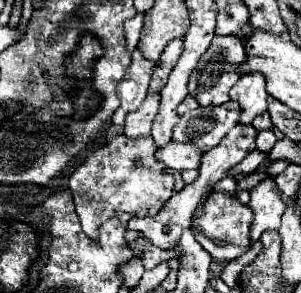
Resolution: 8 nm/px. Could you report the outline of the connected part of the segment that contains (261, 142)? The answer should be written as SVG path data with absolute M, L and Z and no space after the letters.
M262 130L262 132L258 134L258 138L256 138L256 150L260 150L260 152L270 152L272 146L274 146L274 142L276 142L274 132Z

